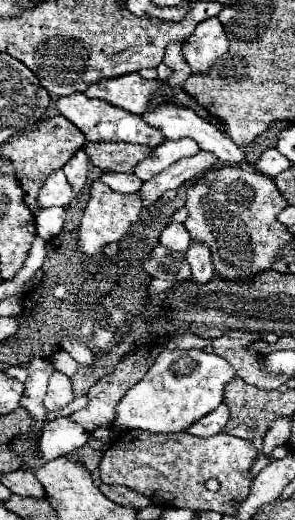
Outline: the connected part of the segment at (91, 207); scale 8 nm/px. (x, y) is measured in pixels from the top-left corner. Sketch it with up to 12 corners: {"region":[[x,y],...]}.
{"region":[[95,181],[79,225],[79,249],[99,261],[129,233],[139,193]]}

